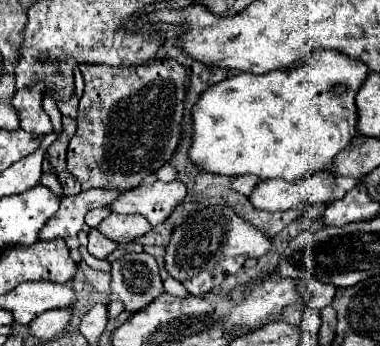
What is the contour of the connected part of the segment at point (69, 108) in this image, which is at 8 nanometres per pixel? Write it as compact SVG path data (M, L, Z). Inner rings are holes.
M74 93L68 101L60 101L60 103L58 103L58 109L60 109L62 115L76 117L76 115L78 115L78 95Z

